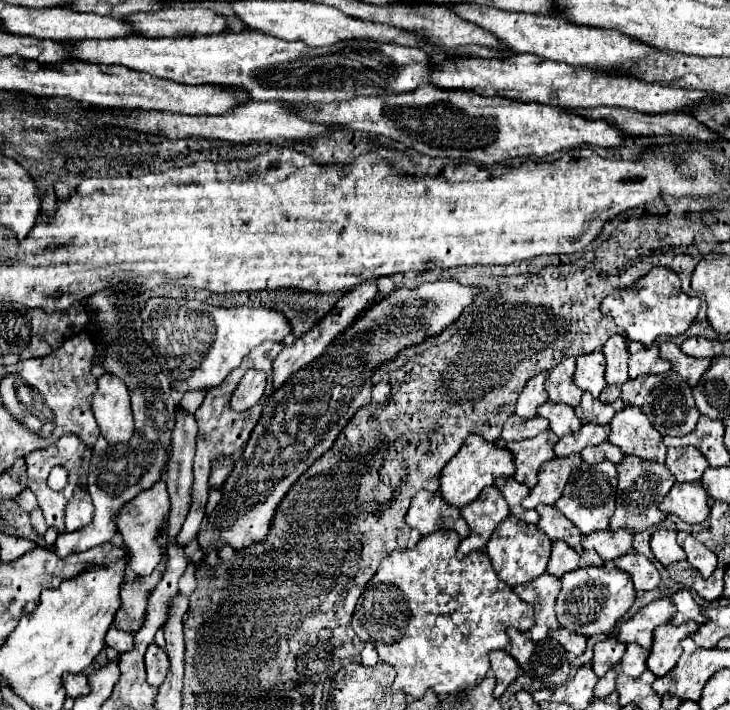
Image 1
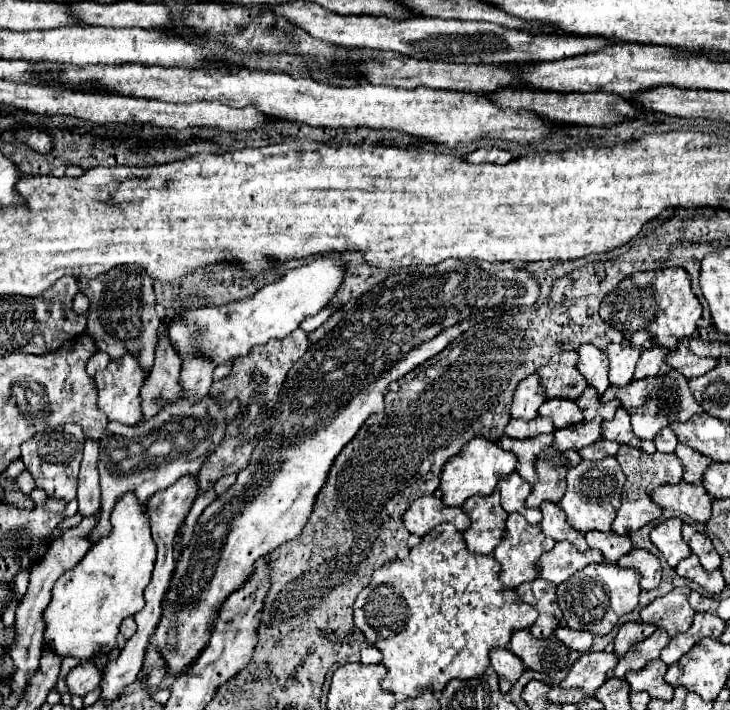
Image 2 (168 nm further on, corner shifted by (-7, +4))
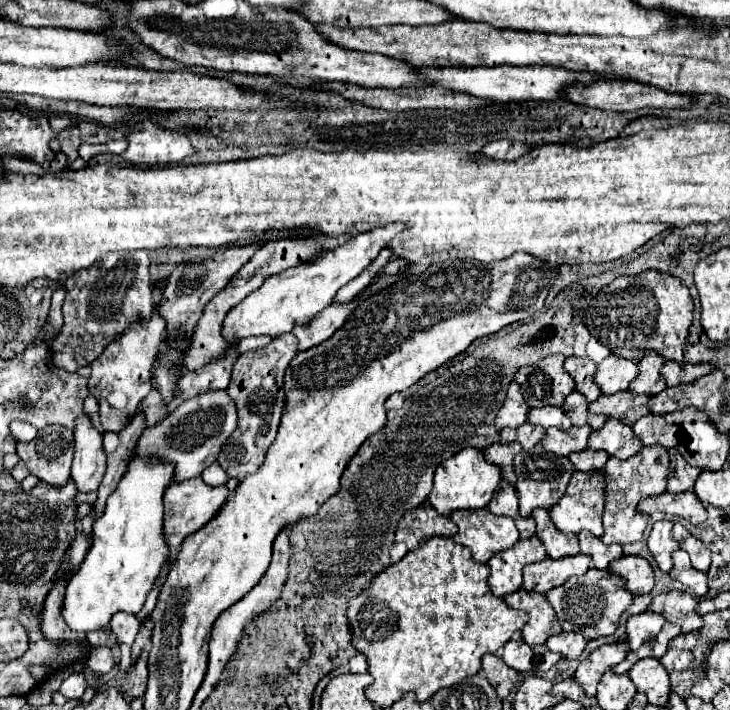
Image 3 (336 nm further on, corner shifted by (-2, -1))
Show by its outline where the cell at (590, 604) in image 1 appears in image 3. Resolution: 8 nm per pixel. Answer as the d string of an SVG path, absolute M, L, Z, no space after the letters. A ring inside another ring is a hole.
M589 569L577 579L569 579L561 587L553 587L553 591L545 593L547 601L557 613L563 631L579 631L585 639L599 639L605 635L613 635L619 625L619 617L627 611L633 601L633 595L625 591L619 577L613 577L607 569Z

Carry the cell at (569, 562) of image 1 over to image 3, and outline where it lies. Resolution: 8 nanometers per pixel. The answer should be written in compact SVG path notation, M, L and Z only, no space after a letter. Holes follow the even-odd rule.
M583 553L571 555L559 561L543 559L539 563L531 563L523 571L523 589L525 591L537 591L547 593L553 587L563 585L569 577L581 575L591 567L591 559Z

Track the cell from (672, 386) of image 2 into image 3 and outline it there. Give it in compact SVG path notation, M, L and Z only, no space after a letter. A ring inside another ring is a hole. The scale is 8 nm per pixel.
M621 391L621 393L613 393L613 395L599 395L589 405L589 413L615 417L621 423L633 425L639 417L649 413L647 401L649 401L647 395L637 395L631 391Z

